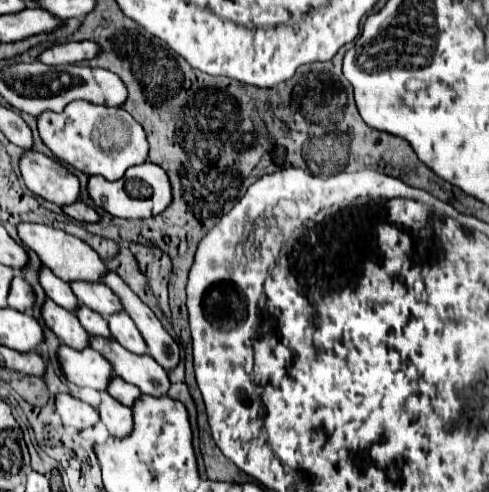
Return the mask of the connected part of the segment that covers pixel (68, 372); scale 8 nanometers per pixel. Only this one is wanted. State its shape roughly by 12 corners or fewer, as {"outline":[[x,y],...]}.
{"outline":[[60,346],[66,380],[106,390],[112,364],[92,348]]}

